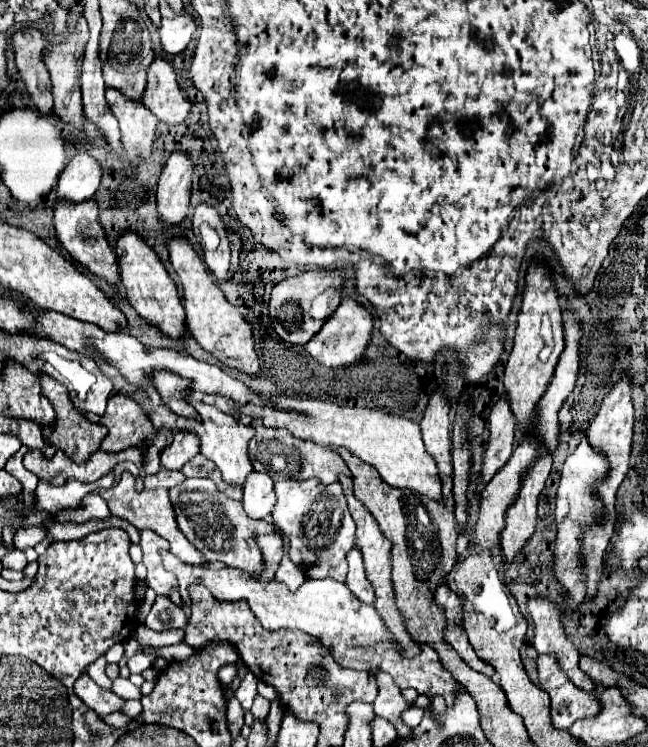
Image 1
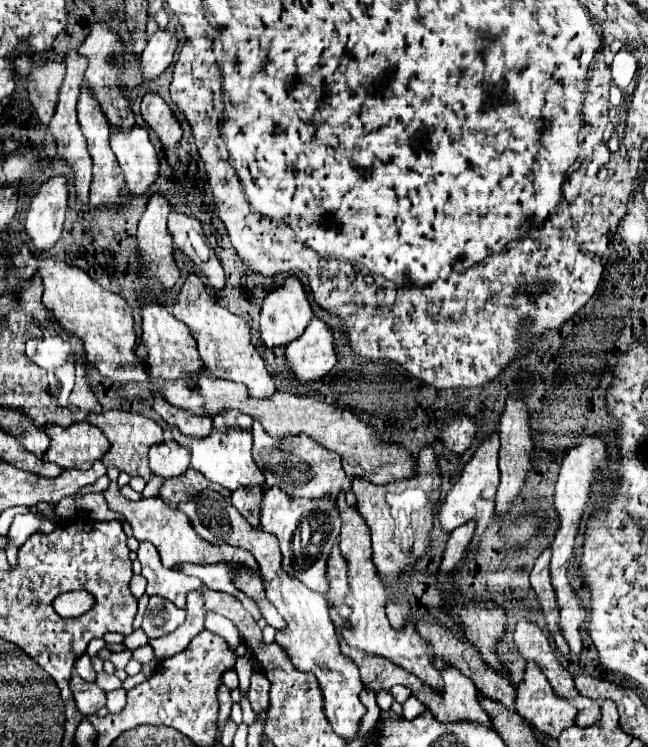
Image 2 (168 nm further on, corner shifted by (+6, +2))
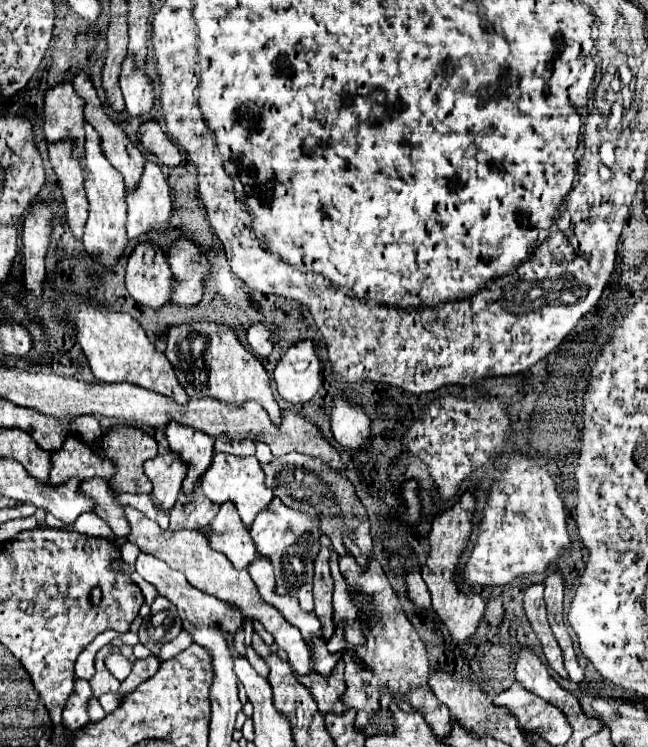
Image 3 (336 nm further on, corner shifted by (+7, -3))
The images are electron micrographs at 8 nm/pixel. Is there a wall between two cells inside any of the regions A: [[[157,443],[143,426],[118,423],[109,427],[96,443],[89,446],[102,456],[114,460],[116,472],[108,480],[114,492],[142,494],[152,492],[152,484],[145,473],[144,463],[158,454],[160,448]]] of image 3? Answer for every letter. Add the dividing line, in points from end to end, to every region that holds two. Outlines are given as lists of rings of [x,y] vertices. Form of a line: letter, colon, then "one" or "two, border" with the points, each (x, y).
A: one

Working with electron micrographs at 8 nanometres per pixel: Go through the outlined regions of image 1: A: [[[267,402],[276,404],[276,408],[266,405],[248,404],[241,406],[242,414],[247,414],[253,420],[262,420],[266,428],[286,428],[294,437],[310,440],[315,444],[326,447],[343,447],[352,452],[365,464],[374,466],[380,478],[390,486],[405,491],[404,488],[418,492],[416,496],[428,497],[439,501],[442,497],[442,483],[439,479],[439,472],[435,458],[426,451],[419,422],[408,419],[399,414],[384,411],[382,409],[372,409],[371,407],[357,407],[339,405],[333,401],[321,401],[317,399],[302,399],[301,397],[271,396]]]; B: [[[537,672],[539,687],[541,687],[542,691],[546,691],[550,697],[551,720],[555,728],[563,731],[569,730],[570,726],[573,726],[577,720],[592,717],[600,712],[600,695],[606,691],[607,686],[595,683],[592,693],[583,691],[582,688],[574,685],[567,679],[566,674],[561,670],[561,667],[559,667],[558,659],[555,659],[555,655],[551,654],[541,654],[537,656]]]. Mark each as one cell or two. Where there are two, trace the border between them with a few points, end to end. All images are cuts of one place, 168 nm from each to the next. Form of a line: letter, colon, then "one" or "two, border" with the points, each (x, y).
A: one
B: one

